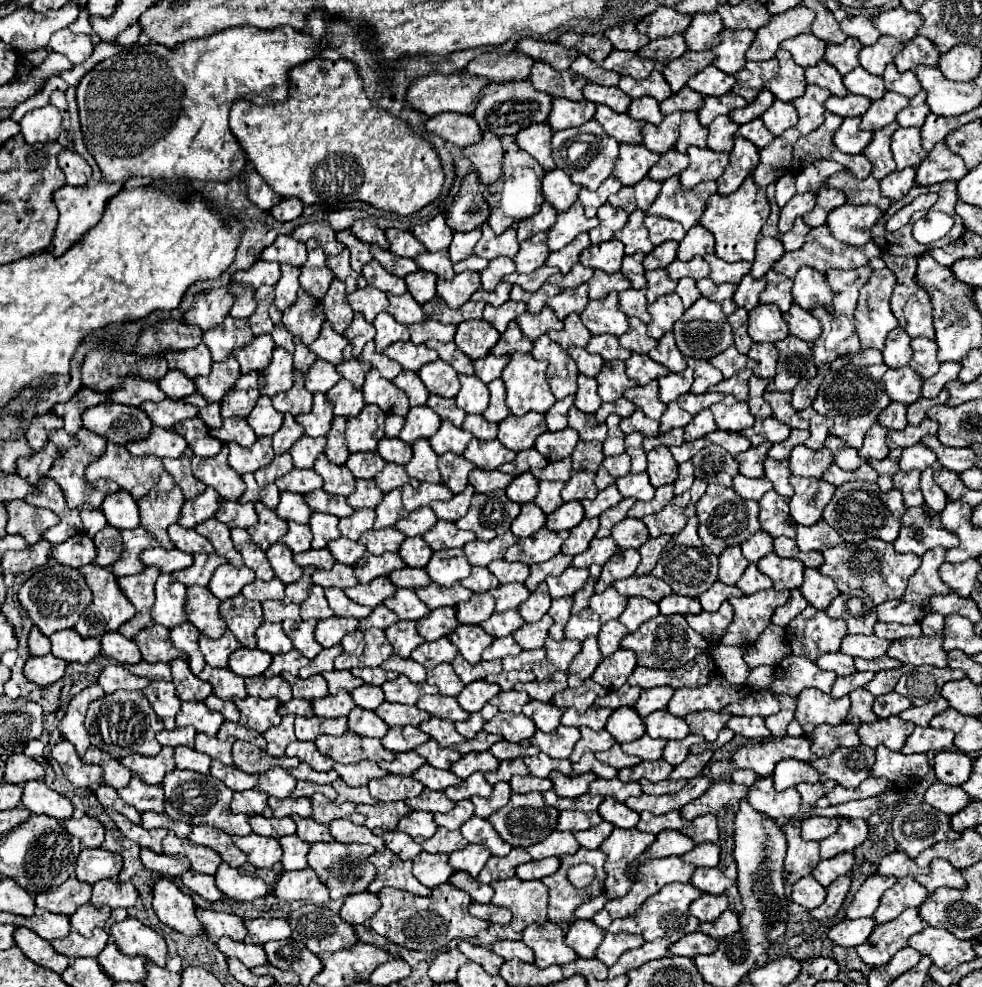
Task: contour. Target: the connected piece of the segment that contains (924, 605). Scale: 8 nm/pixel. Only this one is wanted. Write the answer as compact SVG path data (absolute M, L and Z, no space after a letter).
M944 548L928 550L922 556L920 568L910 576L906 592L900 598L896 598L896 600L888 600L888 602L876 606L878 620L882 620L882 622L898 622L898 624L918 624L918 622L922 622L922 618L928 616L928 612L930 612L930 596L934 596L934 594L948 594L950 592L950 588L938 576L938 568L944 562L944 554L946 554Z

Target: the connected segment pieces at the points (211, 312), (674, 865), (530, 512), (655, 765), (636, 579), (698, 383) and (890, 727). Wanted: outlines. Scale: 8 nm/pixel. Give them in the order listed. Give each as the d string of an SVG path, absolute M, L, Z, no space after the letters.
M226 286L208 290L208 292L200 292L194 298L194 308L190 308L184 314L184 322L196 324L202 330L214 328L230 312L230 308L234 304L234 298L236 296L232 296Z
M658 858L642 864L632 876L630 892L620 900L606 902L606 910L612 918L624 918L634 914L646 898L660 892L666 884L672 882L690 882L690 876L696 868L692 864L684 864L680 858Z
M528 502L522 504L520 514L512 522L512 532L516 538L528 538L534 532L538 532L544 524L546 524L546 514L534 502Z
M656 760L656 762L640 762L632 768L622 768L618 772L618 778L622 782L632 782L640 778L648 778L650 782L662 782L670 776L672 766L666 760Z
M648 574L648 576L630 576L630 578L624 578L624 580L616 580L612 586L626 598L642 596L642 598L652 600L652 602L658 602L664 596L672 594L670 586L664 580L654 578L652 574Z
M686 358L686 364L694 368L694 384L690 388L692 394L704 394L710 386L718 384L724 376L718 368L712 368L708 360L696 360L696 358Z
M890 716L884 720L876 720L872 724L862 724L858 728L858 736L864 746L876 748L882 744L892 752L898 752L908 740L908 736L912 734L912 730L914 730L914 724L900 720L900 716Z

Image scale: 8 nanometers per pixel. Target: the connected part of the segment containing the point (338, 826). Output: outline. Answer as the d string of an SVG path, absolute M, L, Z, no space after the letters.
M334 820L328 828L336 842L360 842L360 844L370 844L378 850L386 848L380 836L374 836L366 826L354 824L352 820Z

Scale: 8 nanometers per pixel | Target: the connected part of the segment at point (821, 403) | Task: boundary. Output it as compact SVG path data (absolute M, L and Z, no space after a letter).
M846 364L840 370L830 370L828 376L824 378L818 396L814 400L814 410L818 414L824 414L828 418L832 418L834 426L830 430L832 436L844 440L848 446L852 448L860 448L864 442L866 432L876 424L876 416L892 402L888 398L888 394L884 392L884 384L882 384L882 376L888 368L882 366L854 366L854 364Z

